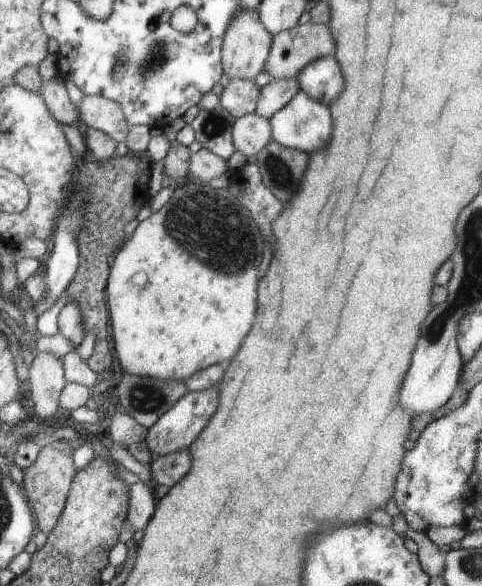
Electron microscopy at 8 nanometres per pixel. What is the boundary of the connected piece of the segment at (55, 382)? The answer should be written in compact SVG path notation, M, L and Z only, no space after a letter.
M38 351L28 367L28 384L31 391L29 410L30 416L45 421L53 417L59 409L59 393L65 387L63 378L63 361L59 355L54 355L45 351Z

